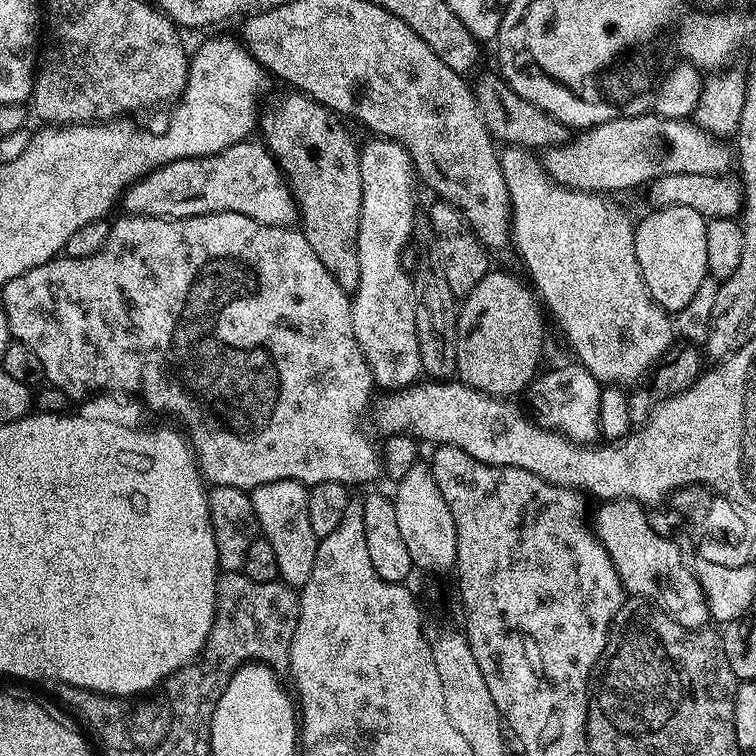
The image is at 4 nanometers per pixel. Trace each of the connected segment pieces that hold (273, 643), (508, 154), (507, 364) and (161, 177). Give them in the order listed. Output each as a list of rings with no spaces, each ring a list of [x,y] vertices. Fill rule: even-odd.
[[[240,570],[229,576],[228,573],[221,575],[216,619],[212,621],[211,633],[200,656],[204,674],[218,672],[218,676],[208,676],[206,680],[228,681],[240,668],[241,662],[259,662],[267,664],[277,674],[287,673],[290,668],[290,646],[294,642],[299,613],[297,589],[283,582],[254,582]]]
[[[515,146],[505,147],[500,152],[500,166],[502,168],[502,174],[506,178],[508,201],[512,207],[512,218],[510,221],[511,247],[513,249],[516,247],[517,254],[520,255],[521,260],[528,267],[528,272],[532,275],[533,280],[531,280],[531,283],[534,285],[543,307],[547,309],[550,316],[550,311],[552,311],[553,318],[560,323],[560,328],[564,331],[564,336],[568,339],[569,346],[576,351],[575,359],[578,363],[586,370],[590,370],[590,374],[594,374],[594,378],[600,381],[601,385],[631,385],[633,382],[639,381],[649,370],[655,368],[657,362],[662,358],[662,354],[666,354],[666,350],[672,347],[674,343],[674,337],[672,337],[672,332],[674,336],[673,317],[652,301],[652,295],[648,292],[646,282],[642,278],[642,270],[638,266],[638,258],[634,254],[634,234],[636,230],[633,221],[628,221],[627,214],[612,201],[615,199],[609,198],[607,195],[598,192],[580,192],[577,188],[567,188],[556,183],[542,167],[541,161],[537,157],[535,160],[532,156],[535,155],[531,151]]]
[[[490,270],[482,282],[478,282],[478,286],[474,286],[474,290],[463,297],[456,318],[456,376],[459,383],[468,384],[474,390],[485,392],[487,396],[516,398],[512,396],[519,392],[521,395],[536,379],[542,368],[540,355],[544,352],[545,313],[537,293],[525,284],[508,272]]]
[[[254,141],[236,143],[214,155],[178,159],[156,168],[124,192],[124,210],[129,215],[168,219],[230,212],[254,218],[262,225],[293,225],[298,218],[295,196],[272,153],[263,143]]]

